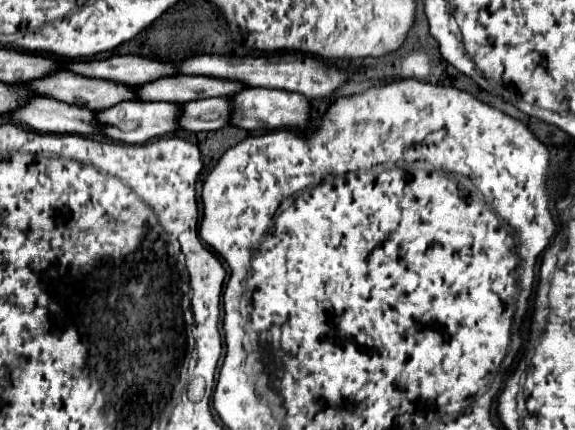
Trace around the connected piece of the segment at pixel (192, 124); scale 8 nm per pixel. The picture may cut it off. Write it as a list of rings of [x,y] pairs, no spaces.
[[[227,97],[197,99],[181,107],[179,127],[187,131],[217,131],[229,123]]]

